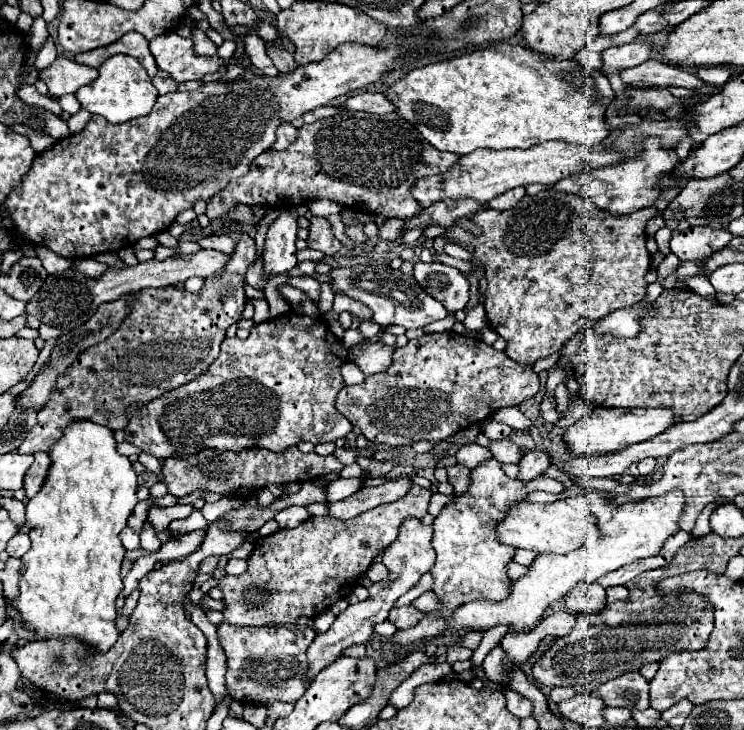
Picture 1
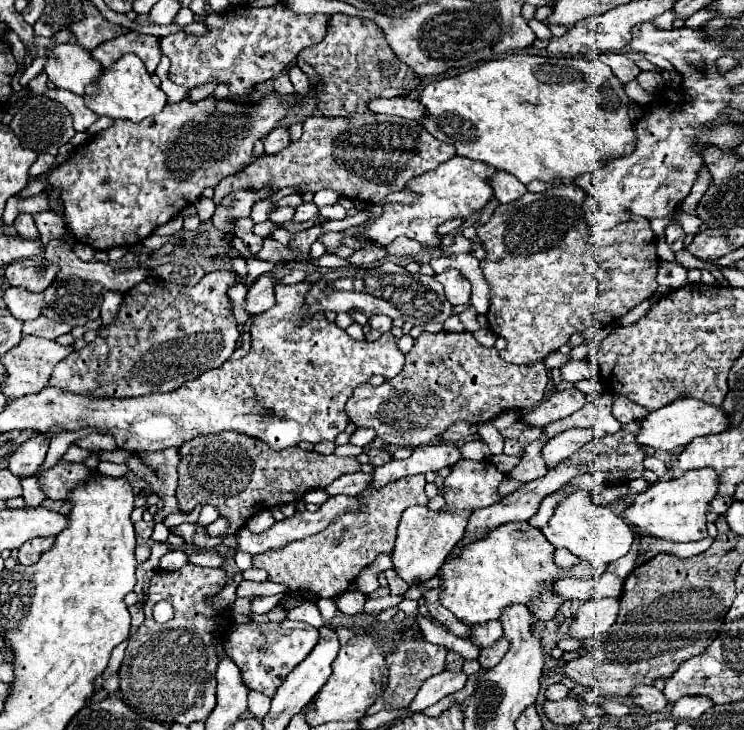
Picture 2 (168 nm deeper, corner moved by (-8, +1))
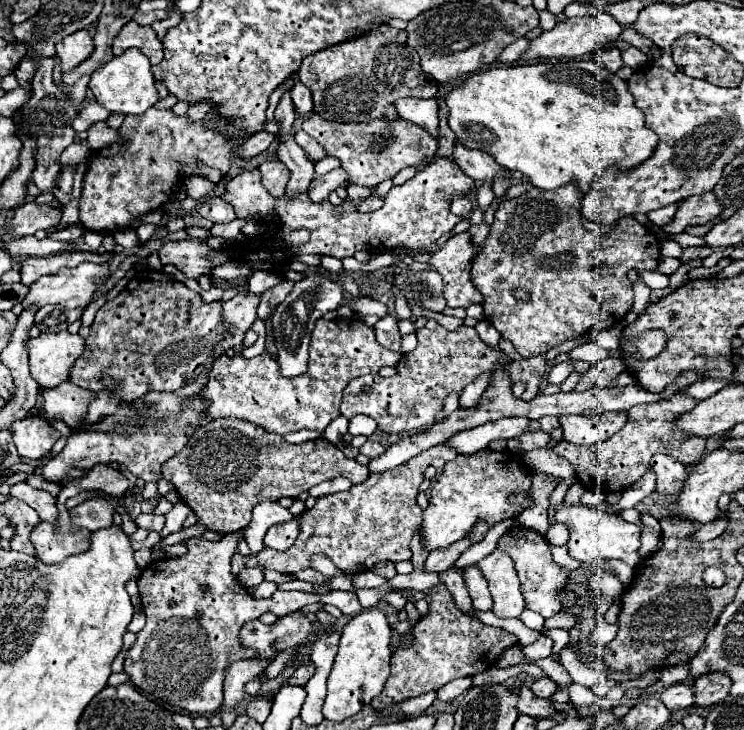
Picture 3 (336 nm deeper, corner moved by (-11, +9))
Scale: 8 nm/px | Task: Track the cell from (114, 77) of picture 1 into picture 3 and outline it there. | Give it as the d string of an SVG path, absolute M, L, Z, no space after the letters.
M135 48L125 50L121 56L115 56L99 70L95 70L89 82L89 90L93 92L97 104L117 114L143 114L147 108L151 108L157 102L157 90L149 58Z

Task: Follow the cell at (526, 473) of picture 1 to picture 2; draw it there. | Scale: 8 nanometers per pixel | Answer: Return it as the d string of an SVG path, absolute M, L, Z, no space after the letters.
M570 428L564 430L562 434L550 438L544 448L542 448L542 458L546 466L556 466L562 460L566 460L570 454L574 454L578 448L582 448L588 440L596 438L596 430L586 430L586 428Z

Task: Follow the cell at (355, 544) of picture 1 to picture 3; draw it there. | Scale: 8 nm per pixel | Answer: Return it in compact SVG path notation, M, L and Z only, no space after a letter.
M437 444L393 470L387 470L381 474L371 472L363 484L351 486L345 492L319 498L311 510L305 510L301 514L301 526L299 526L301 530L293 546L285 552L263 548L257 554L259 566L277 570L277 572L295 574L299 570L309 568L311 554L323 552L331 558L331 562L343 574L351 576L371 568L373 566L371 562L379 564L383 560L389 560L389 562L409 560L411 558L409 542L419 522L423 522L421 508L417 506L417 492L419 492L419 484L423 482L423 472L436 458L442 458L448 462L456 457L455 448Z

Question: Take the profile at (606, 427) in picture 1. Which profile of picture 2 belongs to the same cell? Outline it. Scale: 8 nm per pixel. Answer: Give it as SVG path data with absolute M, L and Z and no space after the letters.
M696 398L674 400L672 404L650 412L640 422L642 422L642 426L636 434L636 442L640 442L642 446L648 446L648 448L656 448L656 450L674 450L678 446L686 446L692 438L718 434L728 428L728 418L724 418L724 412L720 408L710 406Z

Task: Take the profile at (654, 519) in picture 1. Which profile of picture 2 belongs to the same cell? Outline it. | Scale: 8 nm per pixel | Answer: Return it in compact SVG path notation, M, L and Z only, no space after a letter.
M712 468L692 470L676 480L660 480L646 492L636 494L634 502L624 508L622 516L632 528L638 528L638 532L650 532L662 540L690 542L706 538L706 506L716 496L716 482L718 476Z

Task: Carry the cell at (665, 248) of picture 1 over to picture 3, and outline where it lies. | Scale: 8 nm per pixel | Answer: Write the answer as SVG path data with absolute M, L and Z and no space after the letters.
M667 206L663 210L653 210L651 214L647 214L647 218L649 218L649 222L653 222L657 226L665 226L673 220L675 212L677 212L677 206Z

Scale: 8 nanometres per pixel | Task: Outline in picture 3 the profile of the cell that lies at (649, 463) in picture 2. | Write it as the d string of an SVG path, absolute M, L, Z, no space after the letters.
M655 454L651 458L651 468L657 474L657 492L663 496L671 496L675 494L675 490L679 490L679 486L687 480L687 470L685 466L681 466L681 462L677 462L671 456L665 454Z

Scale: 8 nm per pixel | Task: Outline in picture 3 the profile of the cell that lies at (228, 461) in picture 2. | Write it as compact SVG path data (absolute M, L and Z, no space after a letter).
M239 418L203 422L187 446L163 464L163 478L175 486L181 500L197 514L199 524L219 534L247 528L257 502L281 500L283 496L297 498L315 484L339 476L361 484L369 476L369 468L347 458L325 438L289 444L283 436Z

